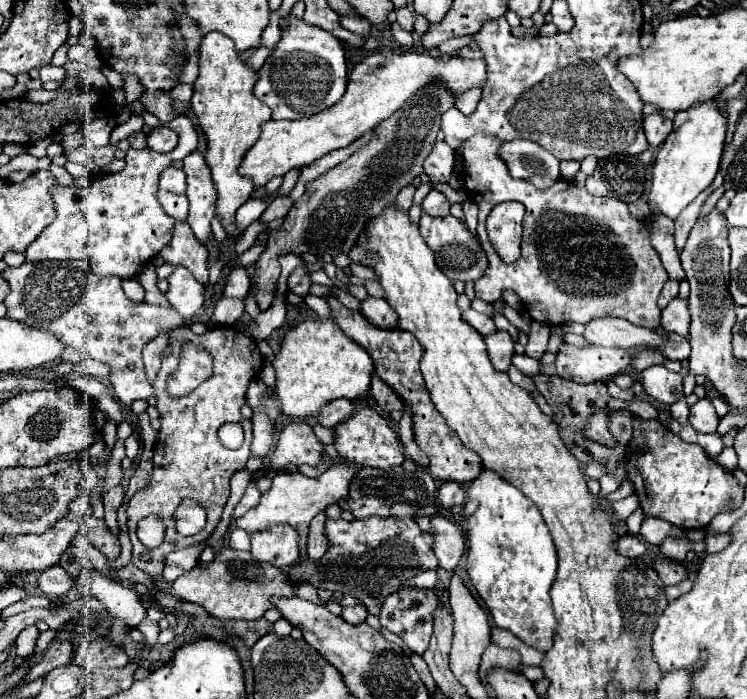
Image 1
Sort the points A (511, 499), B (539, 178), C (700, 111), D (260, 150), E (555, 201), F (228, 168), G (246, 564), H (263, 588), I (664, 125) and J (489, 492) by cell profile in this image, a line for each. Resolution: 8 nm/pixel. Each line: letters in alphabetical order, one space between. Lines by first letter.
A J
B
C
D
E
F
G H
I

